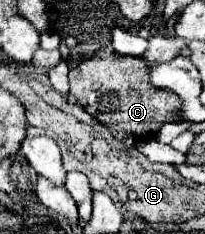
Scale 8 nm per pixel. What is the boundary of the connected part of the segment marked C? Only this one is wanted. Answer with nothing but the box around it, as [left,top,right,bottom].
[68,46,182,140]

